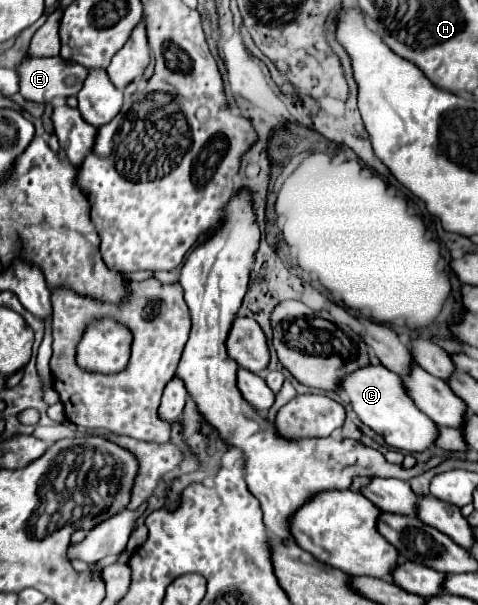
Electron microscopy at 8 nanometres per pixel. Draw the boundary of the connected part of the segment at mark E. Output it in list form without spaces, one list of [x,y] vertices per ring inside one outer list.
[[[25,57],[17,65],[19,93],[33,103],[51,103],[55,97],[77,95],[87,69],[61,57]]]

